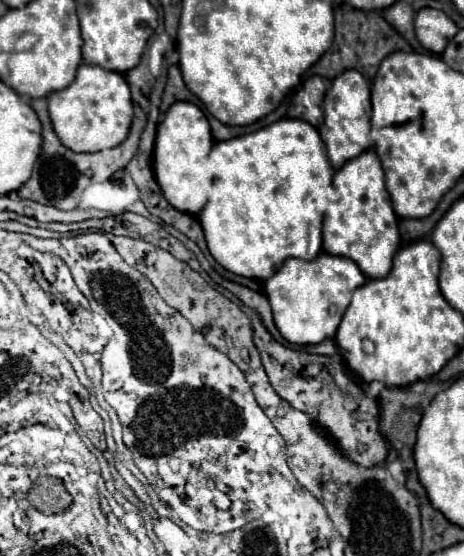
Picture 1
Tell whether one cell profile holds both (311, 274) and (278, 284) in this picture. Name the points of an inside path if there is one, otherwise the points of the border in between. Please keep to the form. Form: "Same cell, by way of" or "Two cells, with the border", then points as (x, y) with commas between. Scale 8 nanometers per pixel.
Same cell, by way of (295, 285)

